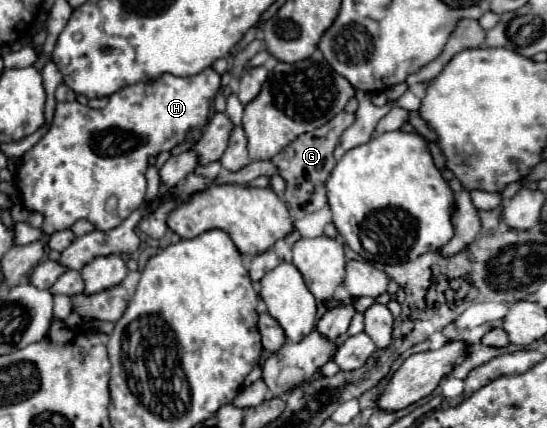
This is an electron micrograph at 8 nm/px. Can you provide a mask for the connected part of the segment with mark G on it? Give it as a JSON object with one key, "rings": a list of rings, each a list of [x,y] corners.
{"rings":[[[340,112],[336,114],[328,124],[312,130],[312,132],[304,132],[300,134],[296,140],[292,140],[282,152],[274,154],[270,158],[270,162],[276,166],[278,174],[286,180],[286,192],[284,192],[284,200],[286,204],[292,208],[294,218],[304,218],[316,210],[320,210],[322,206],[326,206],[326,188],[324,182],[328,178],[328,174],[332,172],[332,168],[336,166],[336,158],[334,158],[334,148],[342,136],[342,132],[354,122],[354,114],[346,114]]]}

